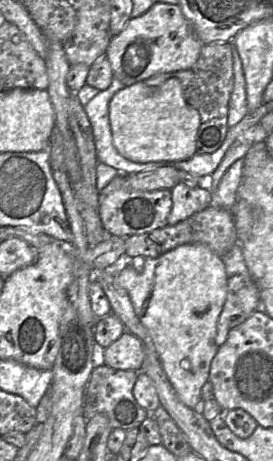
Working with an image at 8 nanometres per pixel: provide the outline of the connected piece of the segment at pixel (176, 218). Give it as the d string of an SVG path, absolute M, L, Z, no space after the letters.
M177 183L171 190L172 207L167 224L175 225L211 204L211 193L201 187L188 187Z

